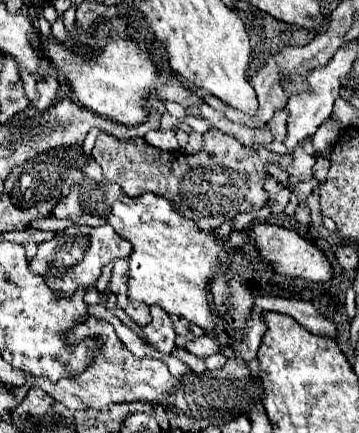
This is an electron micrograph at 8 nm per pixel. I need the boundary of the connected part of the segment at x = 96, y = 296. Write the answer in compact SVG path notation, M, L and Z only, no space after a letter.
M109 287L106 289L105 293L99 294L95 288L87 288L86 296L84 301L87 304L104 304L108 300L108 296L111 294Z

